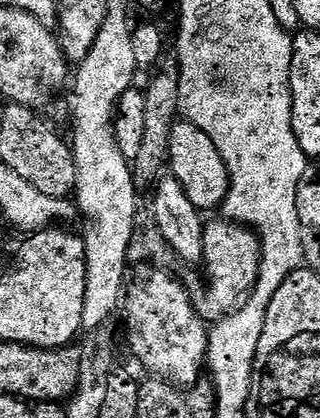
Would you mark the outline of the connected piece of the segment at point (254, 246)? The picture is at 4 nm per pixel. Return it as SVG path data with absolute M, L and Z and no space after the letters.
M236 221L204 224L205 255L203 267L209 270L209 288L196 296L198 314L206 321L220 321L245 302L261 268L261 240L256 231Z

